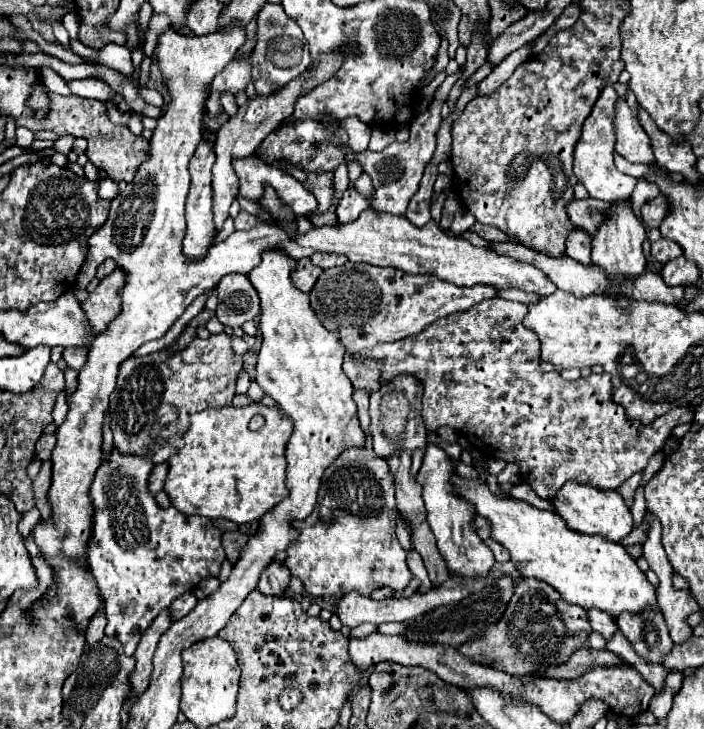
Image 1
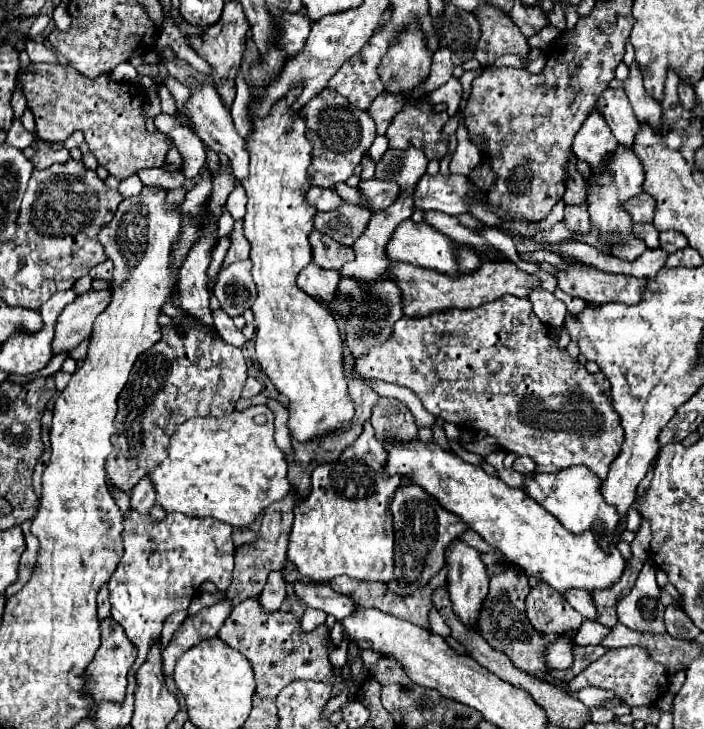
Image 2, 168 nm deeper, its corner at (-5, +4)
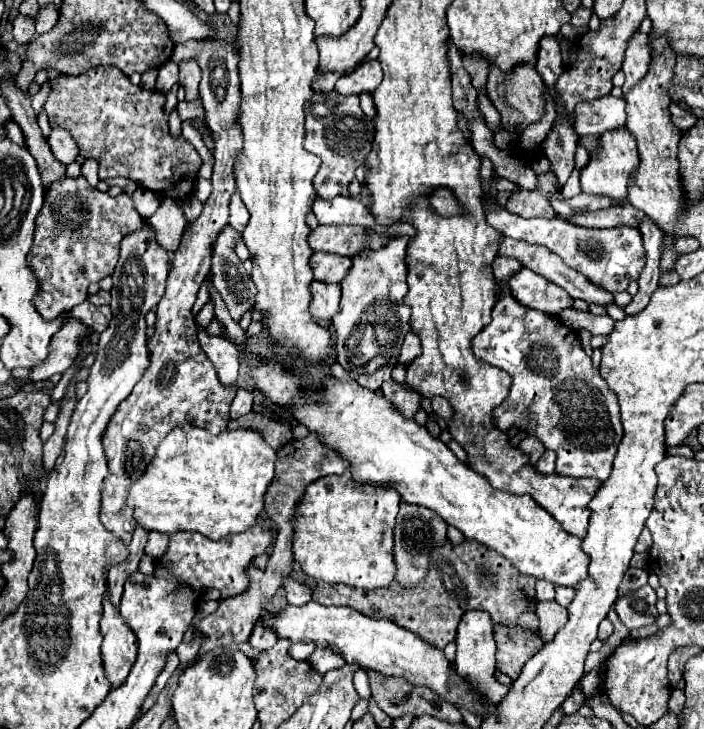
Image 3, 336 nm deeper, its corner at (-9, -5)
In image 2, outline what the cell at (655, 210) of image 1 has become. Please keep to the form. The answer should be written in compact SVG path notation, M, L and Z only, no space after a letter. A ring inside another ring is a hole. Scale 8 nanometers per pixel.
M635 195L633 199L629 199L627 203L623 203L621 207L625 207L625 211L629 213L629 217L635 223L651 223L653 221L653 211L655 211L655 199L651 195Z

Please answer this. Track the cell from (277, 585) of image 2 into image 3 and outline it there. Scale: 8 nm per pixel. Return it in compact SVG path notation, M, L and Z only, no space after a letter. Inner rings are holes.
M257 622L251 636L249 636L249 642L261 650L267 650L271 648L275 642L277 642L277 634L271 630L271 628L265 628L265 622Z

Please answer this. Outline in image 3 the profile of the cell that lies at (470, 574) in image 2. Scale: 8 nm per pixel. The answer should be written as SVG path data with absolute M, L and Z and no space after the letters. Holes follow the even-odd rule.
M473 610L473 612L465 612L461 616L461 622L457 626L457 658L455 658L455 668L459 676L465 676L479 694L485 694L491 702L501 702L505 698L505 694L509 692L509 686L499 684L493 678L493 670L495 670L495 640L493 640L493 622L489 620L487 612L481 610Z

